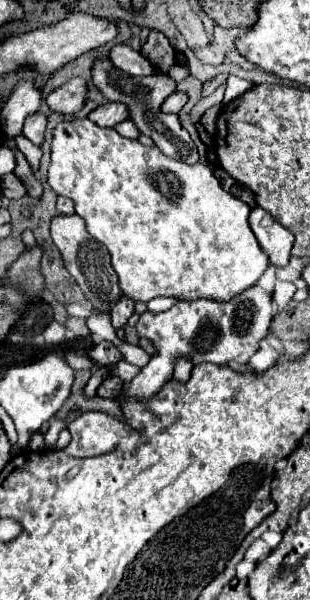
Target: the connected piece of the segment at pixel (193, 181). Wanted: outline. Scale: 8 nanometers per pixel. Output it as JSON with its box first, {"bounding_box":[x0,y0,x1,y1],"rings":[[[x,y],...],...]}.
{"bounding_box":[48,118,268,302],"rings":[[[88,118],[68,120],[56,126],[48,184],[58,196],[74,202],[76,214],[84,218],[88,232],[108,248],[120,288],[132,300],[148,302],[156,296],[230,300],[254,286],[268,268],[268,256],[248,226],[248,204],[222,190],[212,168],[200,162],[188,166],[168,158],[158,148],[124,138],[114,128],[102,128]]]}

